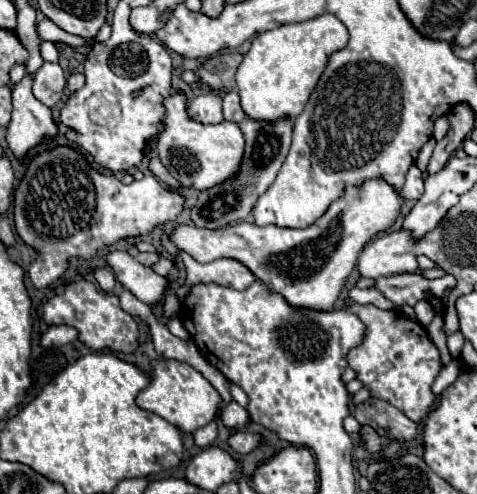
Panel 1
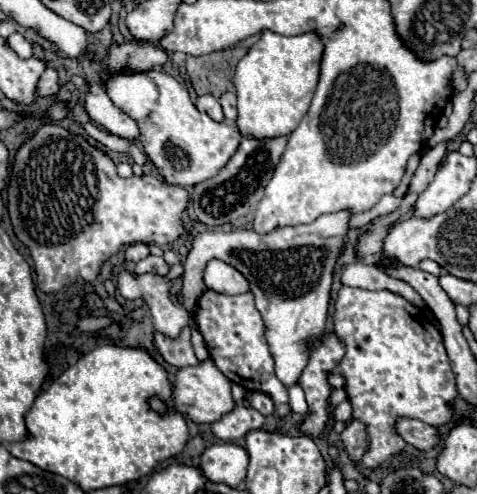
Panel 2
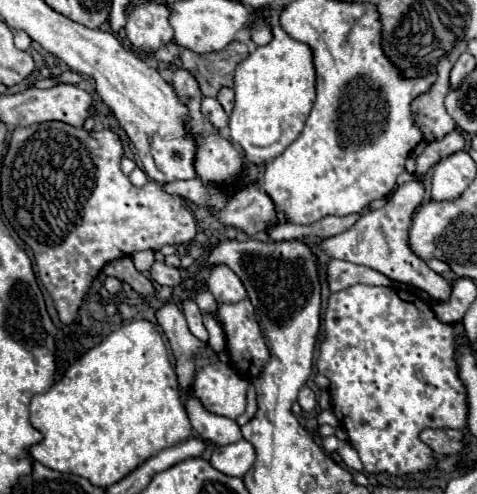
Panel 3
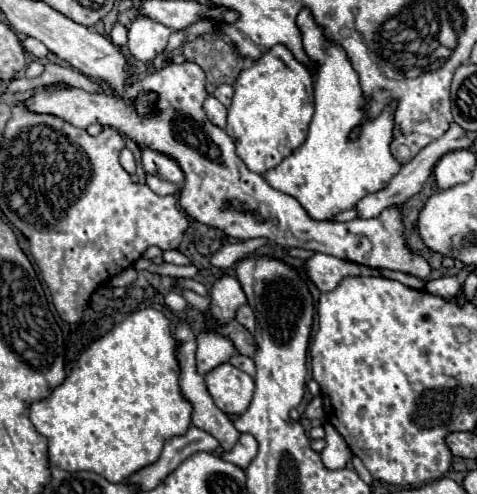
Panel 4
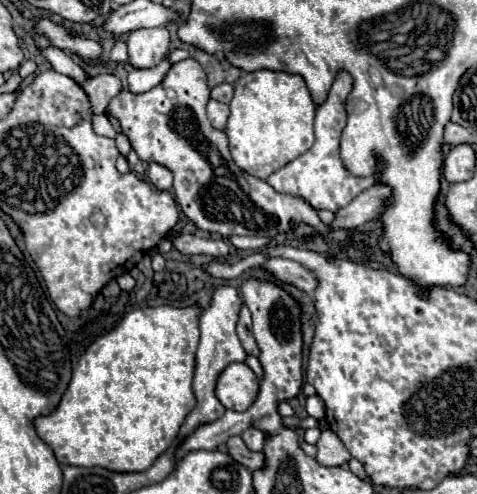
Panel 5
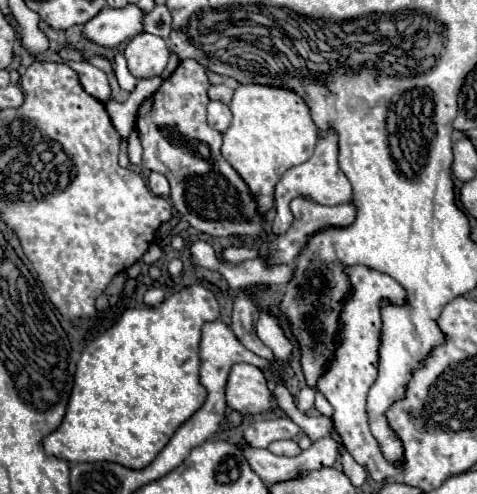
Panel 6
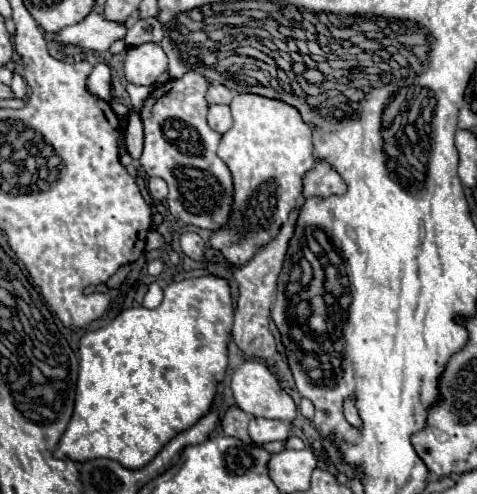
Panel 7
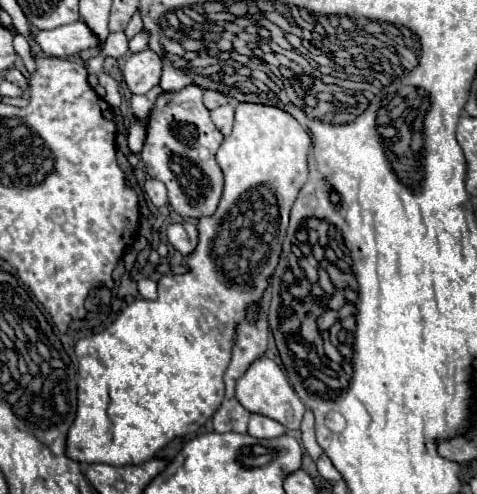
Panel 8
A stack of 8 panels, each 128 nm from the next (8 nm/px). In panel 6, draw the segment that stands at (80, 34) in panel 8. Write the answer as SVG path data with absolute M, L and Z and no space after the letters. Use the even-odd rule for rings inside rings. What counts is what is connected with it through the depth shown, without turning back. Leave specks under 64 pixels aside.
M128 4L128 8L104 8L84 24L84 36L100 46L112 48L142 32L144 16L136 4Z

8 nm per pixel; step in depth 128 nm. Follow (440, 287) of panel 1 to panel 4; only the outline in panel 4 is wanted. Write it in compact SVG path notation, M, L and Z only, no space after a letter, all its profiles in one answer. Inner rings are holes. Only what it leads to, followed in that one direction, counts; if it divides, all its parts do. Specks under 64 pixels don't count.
M314 254L306 262L306 270L320 292L332 292L340 284L340 280L348 276L380 276L380 272L374 268L346 262L328 254Z

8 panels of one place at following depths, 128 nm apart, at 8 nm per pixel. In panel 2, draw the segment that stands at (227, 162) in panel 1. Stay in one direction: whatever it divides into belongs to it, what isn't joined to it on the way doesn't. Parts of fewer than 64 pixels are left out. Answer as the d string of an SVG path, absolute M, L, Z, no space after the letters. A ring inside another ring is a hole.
M160 70L104 76L104 86L112 102L128 116L138 120L140 144L168 184L192 188L204 180L210 180L216 176L216 172L220 172L220 168L224 168L224 164L240 146L242 134L236 124L214 122L198 112L186 86Z

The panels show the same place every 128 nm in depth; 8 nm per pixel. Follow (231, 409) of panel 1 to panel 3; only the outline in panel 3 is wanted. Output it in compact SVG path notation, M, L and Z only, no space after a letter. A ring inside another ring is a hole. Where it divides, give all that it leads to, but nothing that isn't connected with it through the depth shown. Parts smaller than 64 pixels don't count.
M192 396L186 402L186 410L188 410L188 418L192 422L194 432L200 434L204 440L210 440L218 446L224 446L224 444L238 442L242 438L240 426L236 424L236 420L206 412L202 408L202 404Z

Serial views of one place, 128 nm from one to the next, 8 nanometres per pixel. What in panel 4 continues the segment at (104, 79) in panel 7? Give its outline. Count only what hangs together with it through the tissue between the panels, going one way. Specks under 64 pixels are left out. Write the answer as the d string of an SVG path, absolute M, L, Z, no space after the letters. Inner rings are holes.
M26 38L26 40L22 40L22 46L24 46L30 54L34 54L36 58L46 58L46 54L48 54L48 48L46 48L40 40L36 40L36 38Z

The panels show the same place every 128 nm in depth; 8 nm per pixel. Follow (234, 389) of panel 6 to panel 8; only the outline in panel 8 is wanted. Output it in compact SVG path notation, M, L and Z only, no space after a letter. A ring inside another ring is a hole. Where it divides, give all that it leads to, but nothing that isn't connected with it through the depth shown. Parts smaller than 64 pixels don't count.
M258 358L248 368L248 372L244 372L244 376L236 382L236 398L246 410L250 410L254 414L268 416L268 418L280 422L282 426L286 426L288 430L298 430L300 428L300 420L302 420L304 410L306 410L302 400L296 396L296 392L288 384L280 366L270 358Z

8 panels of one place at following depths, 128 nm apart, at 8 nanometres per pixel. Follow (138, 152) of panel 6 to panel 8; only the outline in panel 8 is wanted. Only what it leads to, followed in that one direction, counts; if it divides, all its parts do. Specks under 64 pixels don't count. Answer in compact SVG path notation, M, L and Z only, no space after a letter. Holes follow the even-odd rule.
M134 118L130 128L128 128L128 148L132 154L138 154L142 150L142 144L144 144L144 138L146 138L146 130L142 128L140 120Z

